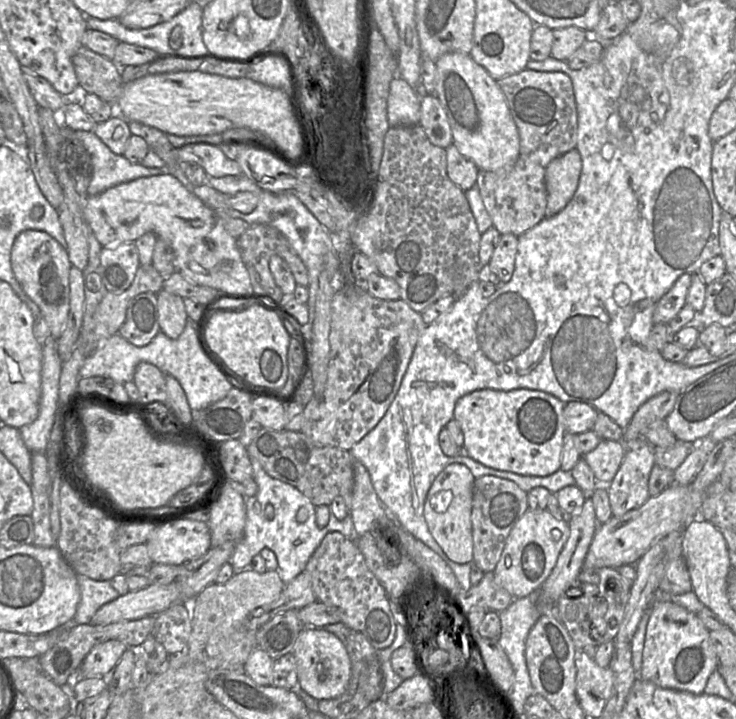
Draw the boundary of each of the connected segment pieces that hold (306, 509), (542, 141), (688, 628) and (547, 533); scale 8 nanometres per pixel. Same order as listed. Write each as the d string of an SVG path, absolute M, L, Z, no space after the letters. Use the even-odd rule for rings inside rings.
M250 457L253 478L258 486L256 495L246 498L246 523L243 537L236 543L228 561L235 571L245 570L252 558L263 548L272 550L278 561L276 571L286 585L303 572L306 565L329 532L338 531L346 537L356 534L352 517L339 520L330 510L328 524L321 528L316 522L316 506L297 488L271 477L260 462Z
M525 68L496 81L519 132L519 156L510 168L479 170L476 184L493 226L501 235L520 236L545 218L547 165L554 158L576 148L577 107L571 79L563 72Z
M655 598L650 608L638 677L662 688L696 695L703 693L709 676L719 665L709 633L697 614L671 601Z
M528 509L510 531L502 555L493 571L495 582L505 588L514 599L528 596L537 591L556 565L558 556L570 534L570 528L564 520L556 519L547 509Z

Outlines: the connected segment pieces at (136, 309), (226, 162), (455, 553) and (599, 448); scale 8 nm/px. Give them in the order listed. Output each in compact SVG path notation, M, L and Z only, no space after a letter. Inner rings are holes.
M143 292L136 295L128 304L125 321L118 333L132 345L142 347L159 331L156 294Z
M199 142L186 144L177 148L177 158L180 162L200 165L209 177L242 174L237 161L228 158L220 148L213 145Z
M449 464L434 479L424 503L424 517L431 535L447 557L459 564L473 561L471 511L474 481L475 477L466 465Z
M601 439L590 452L582 455L597 483L607 485L618 471L624 456L624 443L619 440Z

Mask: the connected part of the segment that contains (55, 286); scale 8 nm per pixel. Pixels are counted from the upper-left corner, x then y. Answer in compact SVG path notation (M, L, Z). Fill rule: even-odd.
M28 229L21 232L14 241L11 265L20 286L40 309L51 336L58 340L66 326L70 308L69 275L72 264L67 250L48 233Z

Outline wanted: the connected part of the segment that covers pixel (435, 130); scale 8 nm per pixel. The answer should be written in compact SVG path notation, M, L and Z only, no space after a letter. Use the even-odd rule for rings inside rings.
M436 95L421 97L419 124L432 144L446 149L453 143L448 116Z

